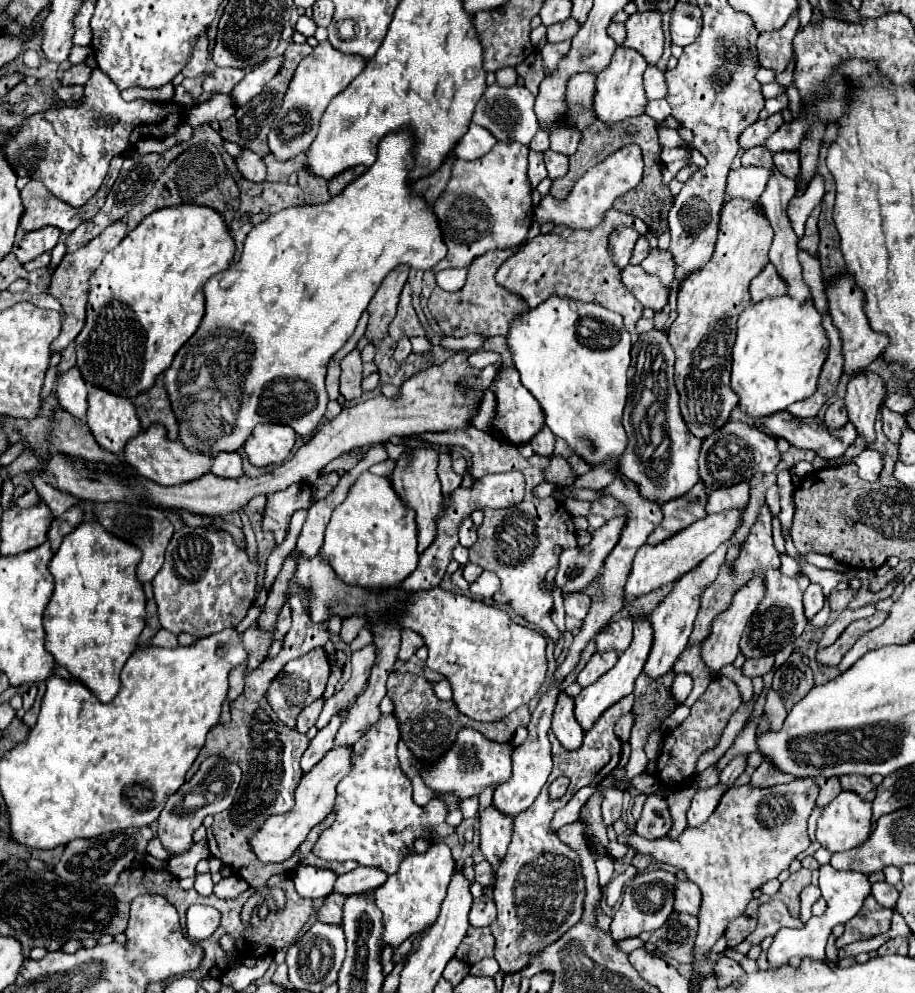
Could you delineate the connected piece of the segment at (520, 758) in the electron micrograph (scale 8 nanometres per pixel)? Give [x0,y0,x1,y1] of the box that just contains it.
[494,690,558,816]

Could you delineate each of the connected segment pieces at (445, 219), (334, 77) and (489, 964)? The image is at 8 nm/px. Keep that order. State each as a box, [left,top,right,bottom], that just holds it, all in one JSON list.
[[432,142,534,272],[268,40,366,160],[470,958,499,977]]

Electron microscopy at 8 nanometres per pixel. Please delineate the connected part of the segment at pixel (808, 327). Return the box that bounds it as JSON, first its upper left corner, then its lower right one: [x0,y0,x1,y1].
[732,294,830,418]

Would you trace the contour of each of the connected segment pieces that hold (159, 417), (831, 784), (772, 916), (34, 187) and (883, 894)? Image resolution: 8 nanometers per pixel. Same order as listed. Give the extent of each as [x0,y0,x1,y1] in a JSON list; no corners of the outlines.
[[134,374,178,440],[816,778,840,806],[738,900,804,954],[20,156,122,234],[872,882,898,908]]

